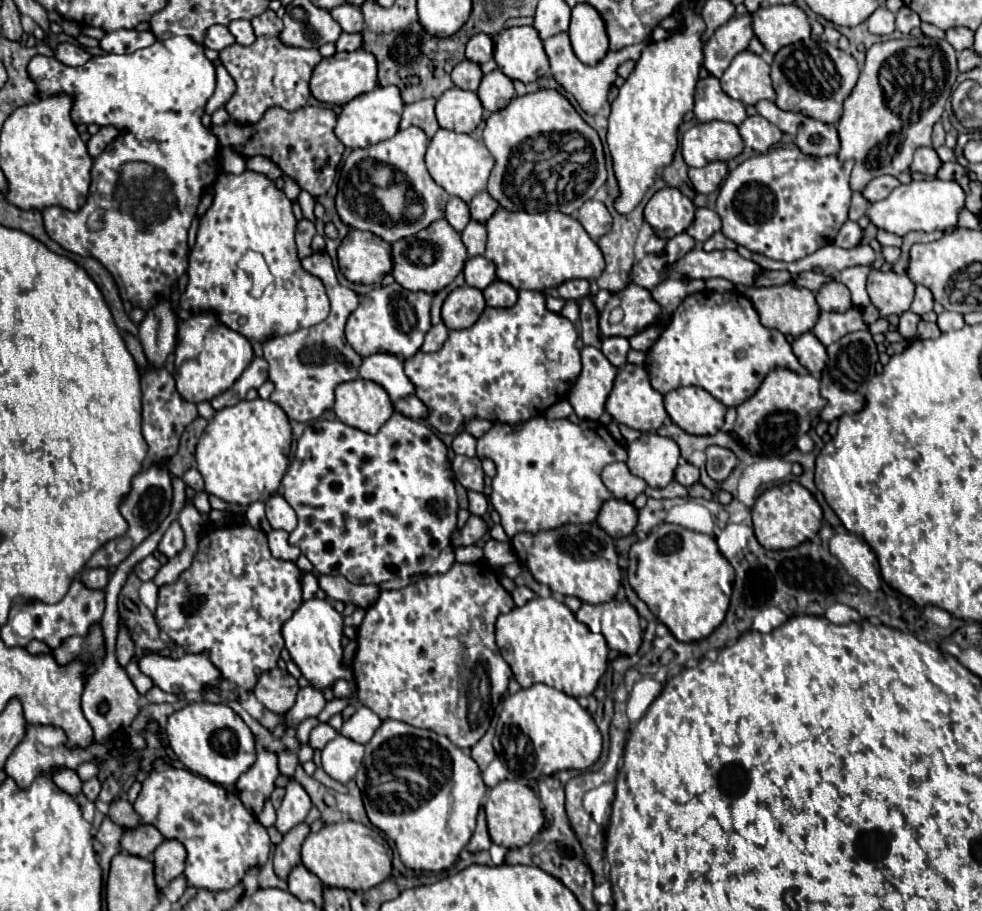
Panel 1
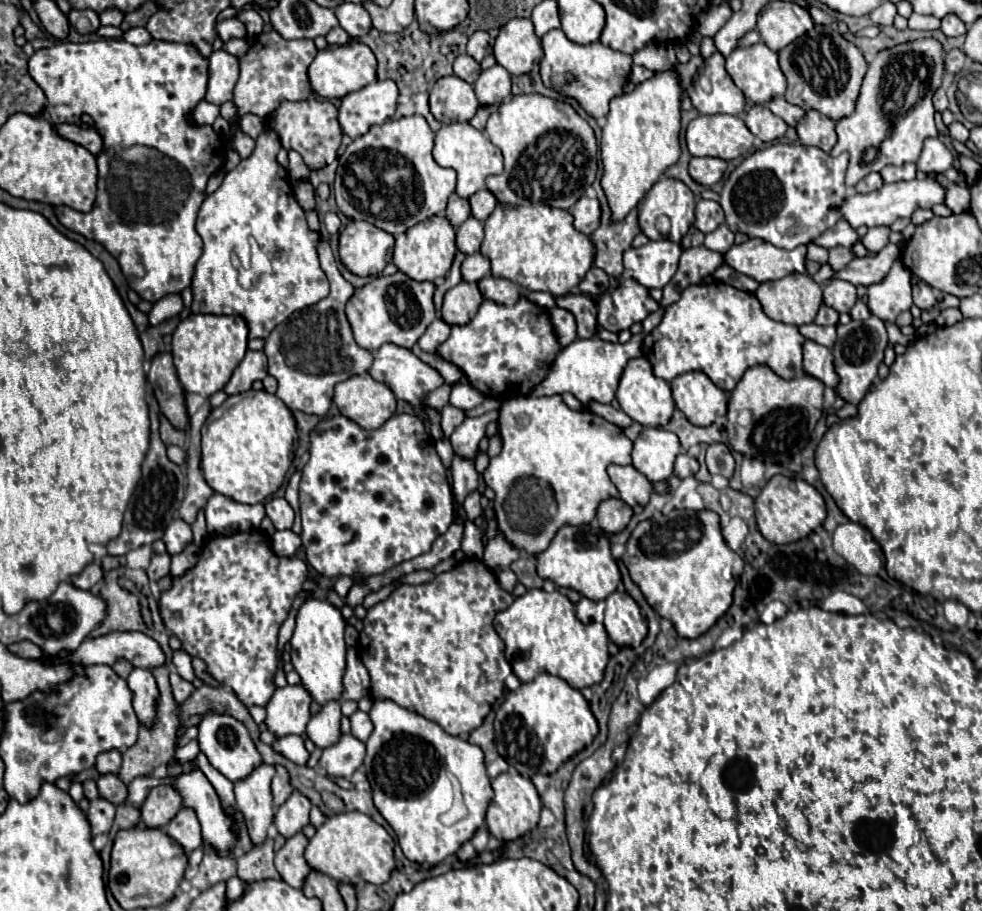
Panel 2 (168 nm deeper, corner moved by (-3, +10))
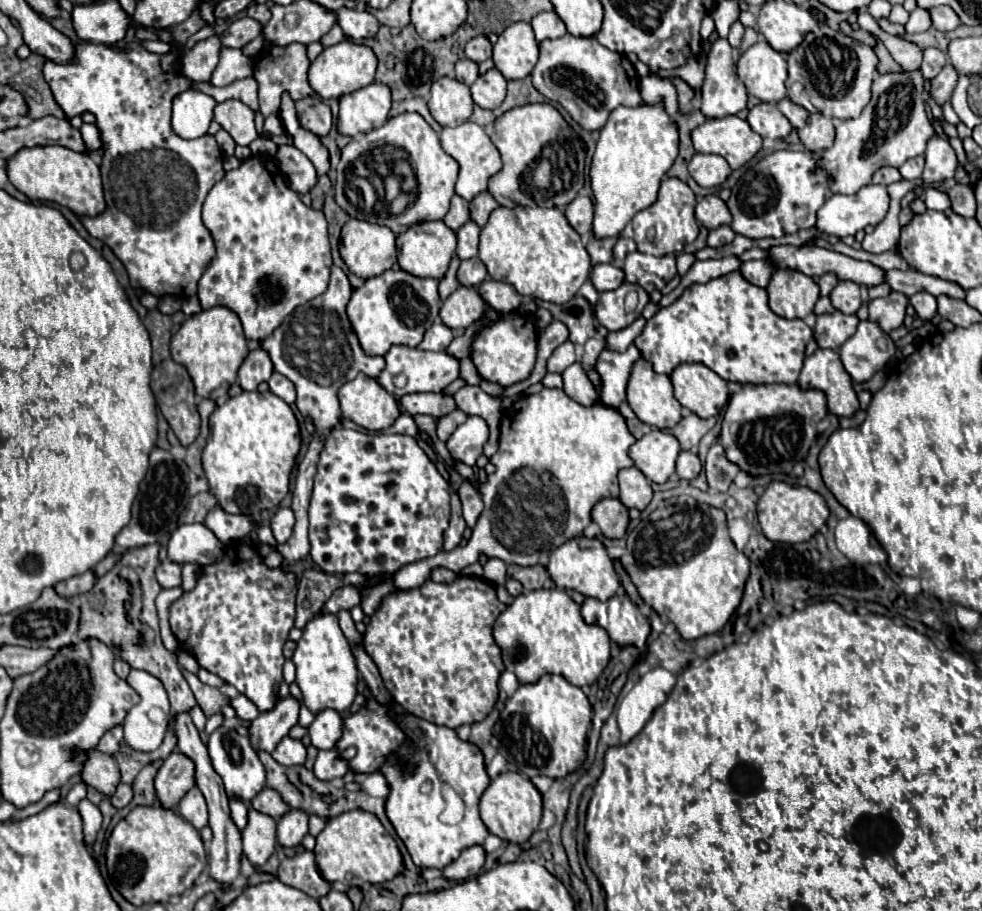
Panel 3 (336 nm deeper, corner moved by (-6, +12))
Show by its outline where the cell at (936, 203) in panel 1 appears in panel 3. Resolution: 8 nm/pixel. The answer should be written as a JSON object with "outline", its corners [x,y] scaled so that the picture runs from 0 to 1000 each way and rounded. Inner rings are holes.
{"outline":[[[884,202],[882,206],[876,206],[870,215],[847,213],[841,220],[841,224],[833,231],[831,252],[841,259],[851,259],[851,261],[870,259],[874,252],[880,252],[884,246],[886,248],[896,246],[904,233],[904,224],[906,224],[906,217],[904,217],[902,204],[896,204],[896,202]]]}

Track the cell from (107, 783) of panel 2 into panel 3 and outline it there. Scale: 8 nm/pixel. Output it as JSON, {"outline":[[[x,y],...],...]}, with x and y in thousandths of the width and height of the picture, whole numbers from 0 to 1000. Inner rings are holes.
{"outline":[[[94,821],[92,825],[86,825],[88,834],[84,839],[84,856],[104,869],[106,874],[114,874],[118,869],[118,863],[122,861],[122,845],[116,836],[116,830],[108,830],[106,825],[100,825]]]}

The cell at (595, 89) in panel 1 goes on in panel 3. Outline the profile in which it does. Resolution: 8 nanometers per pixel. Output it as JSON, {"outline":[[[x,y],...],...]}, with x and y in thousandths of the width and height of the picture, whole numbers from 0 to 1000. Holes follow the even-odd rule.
{"outline":[[[574,37],[566,44],[550,46],[550,64],[542,77],[542,92],[552,105],[574,116],[582,132],[601,145],[613,143],[625,119],[654,114],[646,72],[637,61],[609,48],[605,40],[587,42]]]}

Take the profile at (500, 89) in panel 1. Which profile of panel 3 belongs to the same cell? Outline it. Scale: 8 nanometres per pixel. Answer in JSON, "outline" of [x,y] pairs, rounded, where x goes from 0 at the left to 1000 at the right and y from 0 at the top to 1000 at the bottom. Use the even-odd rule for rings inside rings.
{"outline":[[[501,75],[487,83],[487,88],[479,94],[479,103],[489,119],[503,121],[515,108],[515,88],[505,75]]]}

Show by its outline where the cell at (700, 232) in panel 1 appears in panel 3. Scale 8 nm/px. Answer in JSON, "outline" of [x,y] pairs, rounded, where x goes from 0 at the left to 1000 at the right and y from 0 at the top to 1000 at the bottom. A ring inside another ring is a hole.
{"outline":[[[723,213],[711,222],[709,239],[721,252],[727,252],[731,248],[745,244],[745,235],[743,235],[741,226],[729,213]]]}

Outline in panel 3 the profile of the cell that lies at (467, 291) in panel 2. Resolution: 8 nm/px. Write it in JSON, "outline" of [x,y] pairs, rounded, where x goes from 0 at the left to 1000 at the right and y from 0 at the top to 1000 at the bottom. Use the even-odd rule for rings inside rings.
{"outline":[[[468,314],[452,332],[448,340],[448,349],[458,362],[475,362],[479,356],[491,349],[493,340],[495,340],[495,334],[485,321],[485,316]]]}

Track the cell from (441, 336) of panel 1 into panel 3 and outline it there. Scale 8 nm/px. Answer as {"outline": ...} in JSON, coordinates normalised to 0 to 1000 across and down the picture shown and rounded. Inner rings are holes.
{"outline":[[[444,351],[432,367],[432,373],[426,378],[426,382],[430,384],[442,384],[442,386],[450,386],[456,382],[456,378],[460,375],[462,367],[456,358],[452,358],[448,351]]]}

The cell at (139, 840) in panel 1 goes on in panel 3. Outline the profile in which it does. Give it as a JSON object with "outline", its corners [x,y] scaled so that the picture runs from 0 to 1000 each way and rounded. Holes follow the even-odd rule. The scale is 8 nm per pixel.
{"outline":[[[177,823],[159,850],[159,872],[167,887],[177,887],[198,863],[198,834]]]}

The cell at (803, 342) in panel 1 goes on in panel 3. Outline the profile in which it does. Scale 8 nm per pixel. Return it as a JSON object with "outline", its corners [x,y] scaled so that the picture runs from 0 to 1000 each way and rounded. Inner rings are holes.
{"outline":[[[833,382],[819,395],[819,404],[813,415],[817,428],[835,428],[843,439],[843,452],[853,459],[866,459],[874,450],[874,435],[870,430],[866,411],[857,404],[857,395],[851,384]]]}

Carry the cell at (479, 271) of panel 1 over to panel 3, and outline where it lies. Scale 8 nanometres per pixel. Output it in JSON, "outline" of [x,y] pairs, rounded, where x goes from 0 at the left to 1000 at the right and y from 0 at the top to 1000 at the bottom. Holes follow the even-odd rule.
{"outline":[[[489,283],[470,285],[470,290],[466,294],[466,310],[470,314],[483,314],[485,316],[495,303],[497,303],[497,299],[495,299],[495,292],[491,290]]]}

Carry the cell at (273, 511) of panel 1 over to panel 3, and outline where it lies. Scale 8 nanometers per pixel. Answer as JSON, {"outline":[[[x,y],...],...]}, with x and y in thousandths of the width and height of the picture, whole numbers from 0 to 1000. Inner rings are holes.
{"outline":[[[285,558],[279,569],[275,571],[275,580],[277,580],[277,586],[281,591],[281,595],[291,595],[297,586],[297,580],[299,580],[299,562],[295,558]]]}

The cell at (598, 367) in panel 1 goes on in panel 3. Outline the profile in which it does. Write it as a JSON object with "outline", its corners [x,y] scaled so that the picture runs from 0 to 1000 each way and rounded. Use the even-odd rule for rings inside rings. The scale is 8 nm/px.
{"outline":[[[646,378],[637,386],[613,384],[607,397],[607,406],[613,415],[611,439],[617,446],[629,448],[637,439],[637,422],[642,415],[642,406],[650,393],[652,393],[652,386]]]}

